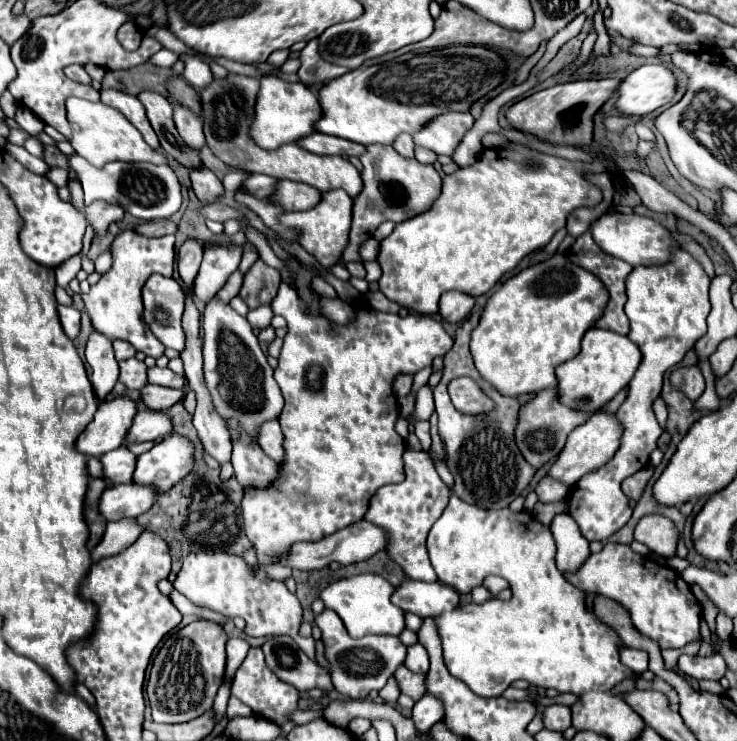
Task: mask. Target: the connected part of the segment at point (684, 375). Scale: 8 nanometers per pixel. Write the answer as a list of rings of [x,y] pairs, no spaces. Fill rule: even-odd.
[[[698,365],[674,369],[670,373],[670,383],[676,389],[680,389],[682,393],[686,393],[686,397],[692,399],[692,401],[696,401],[704,391],[704,377],[702,377]]]

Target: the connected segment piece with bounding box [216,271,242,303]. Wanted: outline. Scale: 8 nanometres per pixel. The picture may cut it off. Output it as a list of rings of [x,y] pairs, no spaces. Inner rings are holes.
[[[236,271],[236,273],[226,281],[226,285],[216,293],[216,299],[220,299],[222,303],[230,303],[230,299],[238,295],[240,285],[242,285],[242,275],[240,275],[240,271]]]

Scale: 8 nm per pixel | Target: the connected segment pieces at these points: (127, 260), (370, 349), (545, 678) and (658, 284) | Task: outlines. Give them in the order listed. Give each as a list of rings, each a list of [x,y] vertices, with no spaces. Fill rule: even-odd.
[[[132,229],[122,231],[112,243],[112,267],[100,277],[96,285],[90,287],[90,293],[82,297],[86,313],[92,319],[96,331],[108,339],[122,339],[154,359],[164,355],[164,345],[152,335],[148,325],[142,319],[142,297],[140,289],[152,273],[172,275],[174,271],[174,235],[164,235],[156,239],[140,237]]]
[[[286,283],[280,284],[270,307],[288,321],[284,347],[274,369],[274,379],[286,401],[280,413],[286,459],[280,465],[282,477],[272,489],[246,489],[242,499],[244,531],[254,543],[262,565],[278,563],[278,557],[296,541],[318,541],[360,521],[378,487],[404,481],[402,453],[406,445],[394,429],[400,415],[392,383],[402,373],[416,375],[420,369],[430,367],[434,357],[444,357],[454,345],[442,323],[430,315],[400,317],[376,311],[366,303],[354,309],[356,317],[348,325],[336,325],[328,317],[318,317],[304,309],[298,293]]]
[[[450,495],[448,507],[430,529],[428,553],[434,569],[488,569],[500,571],[500,577],[510,581],[510,601],[462,605],[436,617],[448,671],[462,679],[476,695],[498,697],[512,681],[524,679],[540,689],[556,689],[560,693],[574,693],[580,697],[588,691],[610,691],[626,679],[636,679],[636,673],[620,661],[622,641],[618,633],[586,607],[586,593],[568,583],[556,569],[556,545],[552,541],[552,533],[548,533],[548,527],[534,521],[530,513],[483,509]]]
[[[676,249],[672,261],[664,265],[634,267],[626,279],[626,315],[630,321],[628,338],[640,347],[642,363],[630,381],[626,401],[616,411],[616,419],[622,425],[620,449],[604,467],[582,477],[566,497],[568,515],[578,523],[580,533],[588,541],[608,539],[612,533],[622,529],[632,515],[628,497],[622,493],[620,483],[648,465],[648,457],[654,451],[658,437],[662,435],[662,429],[652,411],[652,403],[656,397],[660,397],[664,373],[678,365],[694,347],[694,343],[706,333],[706,317],[710,313],[708,287],[710,277],[702,265],[682,249]]]

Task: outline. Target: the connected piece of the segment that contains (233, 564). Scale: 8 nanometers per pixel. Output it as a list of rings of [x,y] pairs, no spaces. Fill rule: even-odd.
[[[198,551],[184,559],[182,571],[178,573],[174,587],[188,597],[194,605],[216,611],[224,617],[242,617],[246,621],[244,633],[248,637],[268,637],[268,635],[290,635],[300,649],[316,661],[316,649],[312,637],[300,637],[298,629],[302,623],[302,607],[294,593],[286,589],[282,581],[268,579],[262,571],[252,573],[250,567],[234,555]]]

